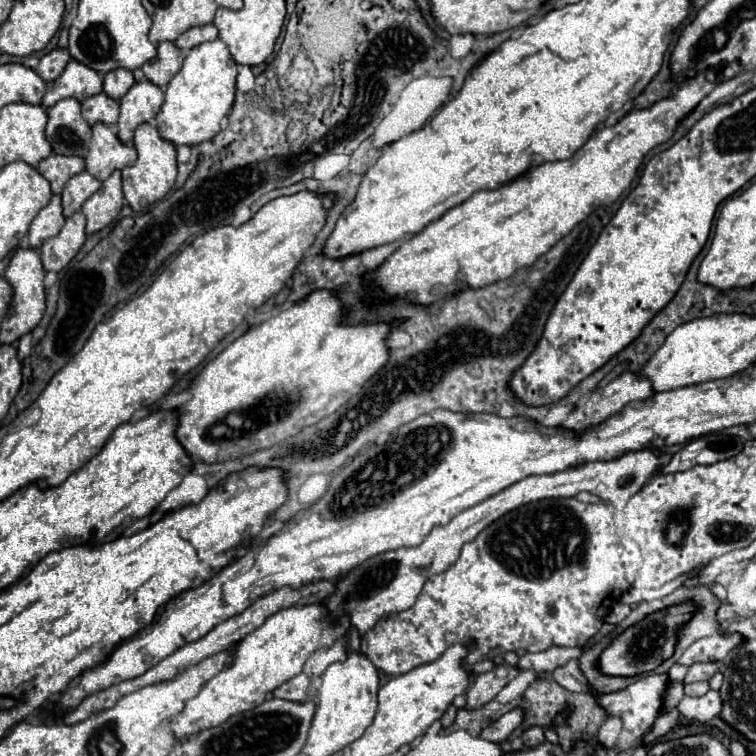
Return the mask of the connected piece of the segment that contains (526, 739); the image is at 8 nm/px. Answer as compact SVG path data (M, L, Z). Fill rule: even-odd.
M531 726L531 728L527 728L527 730L521 734L521 740L523 740L523 744L525 744L527 748L533 748L533 746L541 744L541 742L545 740L545 736L543 736L543 728L539 728L539 726Z

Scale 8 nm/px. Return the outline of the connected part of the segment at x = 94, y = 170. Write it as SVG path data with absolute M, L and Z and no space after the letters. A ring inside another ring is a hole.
M103 122L93 126L93 140L89 146L89 154L85 156L87 172L99 180L111 176L113 170L121 170L129 164L135 164L137 152L131 144L123 144L117 134Z

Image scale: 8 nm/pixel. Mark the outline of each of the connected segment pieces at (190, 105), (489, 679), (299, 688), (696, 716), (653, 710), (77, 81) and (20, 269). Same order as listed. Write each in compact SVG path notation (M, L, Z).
M211 40L191 48L183 60L179 74L165 90L165 102L157 114L157 130L165 140L179 144L199 144L211 140L221 130L221 120L235 100L237 64L223 40Z
M507 666L507 676L497 676L497 668L493 668L491 672L485 672L485 674L479 674L473 682L473 686L467 690L467 710L477 710L481 708L483 704L491 702L499 690L503 686L507 686L509 680L513 680L515 676L519 674L519 668L517 666Z
M299 674L299 676L287 680L285 684L281 684L273 694L275 694L275 698L283 698L283 700L291 700L291 702L307 702L309 684L311 684L311 678L307 674Z
M709 690L705 696L701 698L691 698L691 696L685 696L677 710L689 718L689 720L699 720L699 722L709 722L711 718L719 716L721 714L721 708L723 708L723 700L721 700L721 694L717 690Z
M649 674L649 676L641 676L637 682L633 682L625 690L599 696L599 704L605 710L609 710L613 716L619 716L623 720L623 730L621 730L619 740L617 740L619 750L631 748L639 738L643 738L651 730L655 718L659 716L661 698L663 698L663 692L665 692L667 684L669 684L669 676L667 674L661 674L661 676L659 674Z
M71 60L63 74L47 84L47 92L43 98L43 106L53 106L63 98L77 98L83 102L89 96L95 96L103 90L103 78L93 68L87 68L85 64L79 64L77 60Z
M17 248L11 256L5 278L13 286L13 302L1 324L1 344L13 344L23 334L31 332L41 322L45 312L45 286L43 286L45 270L39 252L35 248Z

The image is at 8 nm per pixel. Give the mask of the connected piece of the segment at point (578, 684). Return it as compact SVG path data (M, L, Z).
M569 660L567 664L555 668L549 676L569 692L587 692L587 688L589 688L585 676L581 674L581 670L577 666L577 660Z

